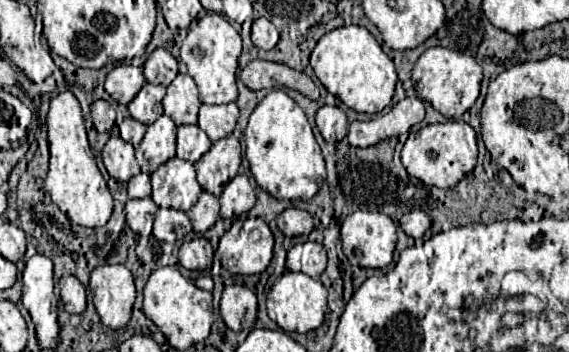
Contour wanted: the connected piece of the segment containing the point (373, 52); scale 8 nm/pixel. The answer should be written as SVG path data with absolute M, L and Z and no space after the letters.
M350 24L326 32L312 50L310 66L314 68L314 74L318 76L322 86L356 112L382 112L394 96L394 62L382 52L376 38L362 26Z

